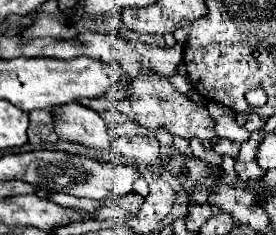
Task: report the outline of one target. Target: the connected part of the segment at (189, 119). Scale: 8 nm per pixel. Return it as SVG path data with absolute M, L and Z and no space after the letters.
M142 70L138 76L134 76L130 80L130 96L128 98L120 98L120 100L112 100L106 94L100 98L78 98L76 102L80 102L82 106L88 106L96 112L106 112L106 110L118 110L124 116L128 116L128 120L134 120L150 130L156 130L158 126L168 128L172 134L182 136L186 140L190 138L200 138L206 146L212 146L214 140L218 138L214 134L214 120L210 118L208 110L204 110L202 104L192 102L188 94L180 94L166 76L156 74L152 70Z

